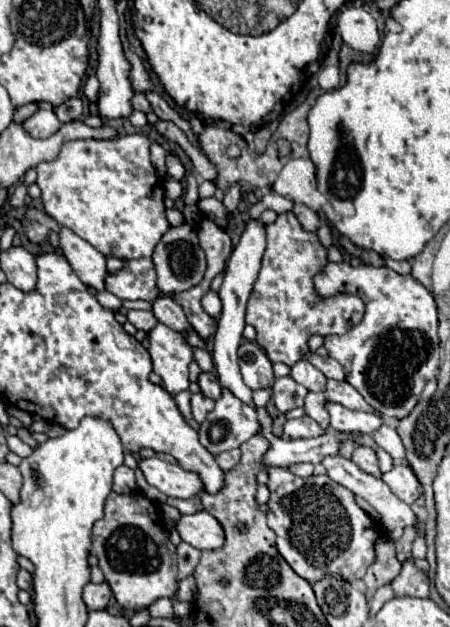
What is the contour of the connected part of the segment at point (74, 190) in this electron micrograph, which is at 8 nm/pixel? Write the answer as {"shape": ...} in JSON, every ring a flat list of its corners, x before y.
{"shape":[[123,135,115,141,97,141,97,139,77,139,67,141,55,161,37,165,37,185,41,187,43,207,45,211,59,223,71,229,75,235,91,243,103,255,117,255,129,259,127,265,115,273,107,275,107,289,119,299,143,299,155,301,159,297,155,285,155,269,151,261,151,253,163,233,171,227,165,219,163,205,163,181,159,181,151,161,149,161,149,145,151,141,141,135]]}

